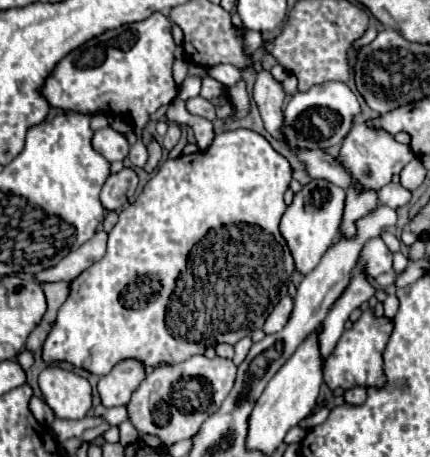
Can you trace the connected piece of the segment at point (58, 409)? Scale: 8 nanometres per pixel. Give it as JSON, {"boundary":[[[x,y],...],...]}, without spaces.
{"boundary":[[[47,367],[39,375],[39,387],[57,419],[83,419],[91,409],[89,381],[71,371]]]}

